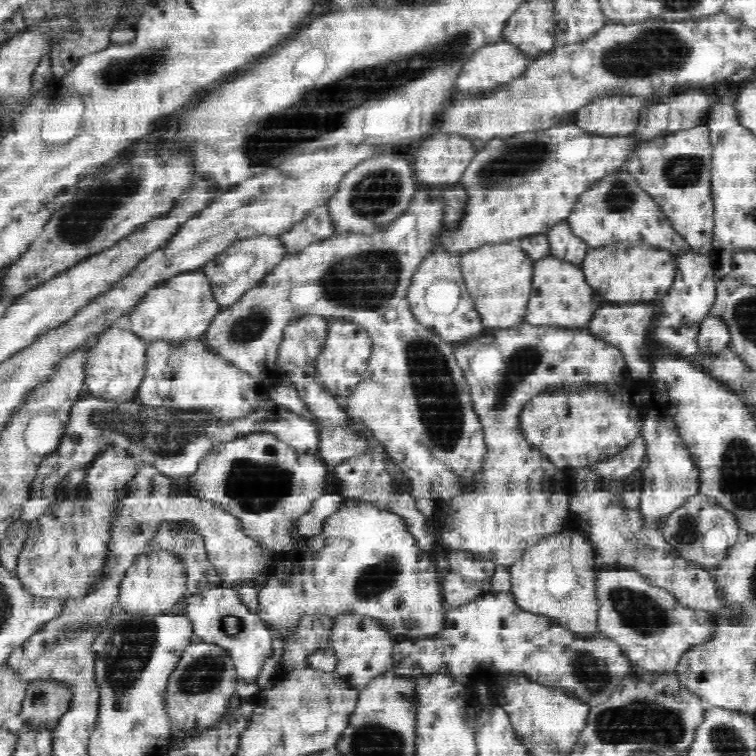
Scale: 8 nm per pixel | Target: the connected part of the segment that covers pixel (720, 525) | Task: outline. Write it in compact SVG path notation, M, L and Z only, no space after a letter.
M698 493L689 496L682 506L674 508L673 512L664 518L661 527L664 536L671 542L671 545L682 558L693 560L700 566L708 569L712 569L716 565L719 565L720 561L726 558L728 548L734 546L738 538L742 536L736 516L732 514L730 510L724 510L715 498Z

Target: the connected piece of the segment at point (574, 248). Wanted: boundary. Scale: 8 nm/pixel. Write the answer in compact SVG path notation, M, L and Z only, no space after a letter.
M568 220L557 222L547 232L547 235L551 255L556 258L582 265L588 251L592 250L592 246L574 234Z

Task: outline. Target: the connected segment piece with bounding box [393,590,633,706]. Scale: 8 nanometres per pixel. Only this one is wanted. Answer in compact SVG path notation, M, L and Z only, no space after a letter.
M491 590L474 596L470 602L451 607L447 612L447 623L447 629L437 639L426 637L394 644L393 659L396 660L396 666L393 666L393 669L397 674L415 678L423 673L441 671L443 665L448 665L448 672L458 682L468 682L470 674L474 673L488 676L492 673L527 675L540 684L568 688L576 698L594 706L610 698L633 666L616 639L600 632L598 628L598 632L594 630L588 636L578 634L547 614L524 610L516 602L515 594L511 590Z

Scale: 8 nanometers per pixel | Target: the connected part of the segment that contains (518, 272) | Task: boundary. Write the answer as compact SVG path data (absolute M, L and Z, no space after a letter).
M520 239L486 242L461 253L461 269L475 309L486 328L510 329L525 322L531 297L535 260L523 249Z

